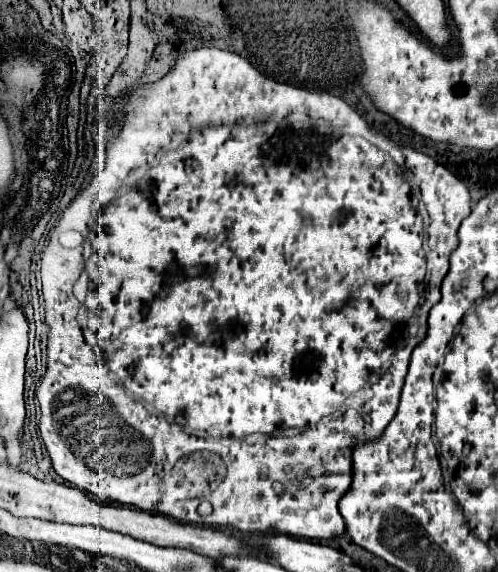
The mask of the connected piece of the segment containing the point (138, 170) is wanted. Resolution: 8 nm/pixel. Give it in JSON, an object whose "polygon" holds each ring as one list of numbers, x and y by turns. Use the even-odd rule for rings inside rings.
{"polygon":[[199,48,199,50,191,50,191,52,185,52,185,54,183,54,183,56,179,56,179,58,177,58,177,64,175,64,175,68,173,68,173,70,171,70,171,72,169,72,169,74,167,74,167,76,165,76,165,78,161,78,161,80,159,80,159,82,155,82,155,84,151,84,151,86,147,86,147,88,143,88,143,90,139,90,139,92,137,92,137,94,133,94,133,96,131,96,131,98,129,98,129,100,127,100,127,102,125,102,125,106,123,106,123,108,125,108,125,112,127,112,127,118,125,118,125,126,123,126,123,132,121,132,121,134,119,134,119,136,117,136,117,138,115,138,115,140,111,140,111,142,109,142,109,144,107,144,107,146,105,146,105,168,113,168,113,152,115,152,115,158,117,158,117,162,119,162,119,164,117,164,117,166,115,166,115,168,123,168,123,180,124,180,124,183,123,183,123,184,122,184,122,185,121,185,121,187,123,187,123,188,122,188,122,189,121,189,121,191,122,191,122,192,121,192,121,196,119,196,119,198,117,198,117,200,113,200,113,202,111,202,111,204,109,204,109,206,107,206,107,208,105,208,105,210,103,210,103,212,101,212,101,216,99,216,99,220,97,220,97,222,95,222,95,224,93,224,93,232,91,232,91,206,93,206,93,200,95,200,95,196,89,196,89,188,87,188,87,190,83,190,83,192,81,192,81,194,79,194,79,196,77,196,77,198,75,198,75,200,73,200,73,202,71,202,71,204,69,204,69,208,67,208,67,210,65,210,65,212,63,212,63,218,61,218,61,222,59,222,59,224,57,224,57,228,55,228,55,230,53,230,53,232,51,232,51,234,49,234,49,240,47,240,47,246,45,246,45,250,43,250,43,252,41,252,41,282,43,282,43,300,45,300,45,322,47,322,47,326,49,326,49,344,47,344,47,372,45,372,45,376,43,376,43,380,41,380,41,384,39,384,39,388,37,388,37,402,39,402,39,408,41,408,41,422,39,422,39,436,41,436,41,438,43,438,43,440,45,440,45,448,47,448,47,452,49,452,49,458,51,458,51,462,53,462,53,470,55,470,55,472,57,472,57,474,59,474,59,476,61,476,61,478,63,478,63,480,65,480,65,482,69,482,69,484,71,484,71,486,75,486,75,488,79,488,79,490,83,490,83,492,89,492,89,494,93,494,93,496,95,496,95,498,99,498,99,500,101,500,101,502,115,502,115,504,123,504,123,506,133,506,133,508,139,508,139,510,143,510,143,512,151,512,151,514,163,514,163,516,169,516,169,518,173,518,173,520,179,520,179,522,187,522,187,524,205,524,205,526,213,526,213,528,217,528,217,526,231,526,231,528,235,528,235,530,239,530,239,532,243,532,243,534,255,534,255,532,259,532,259,534,291,534,291,536,295,536,295,538,309,538,309,540,331,540,331,538,339,538,339,536,341,536,341,534,343,534,343,532,345,532,345,522,343,522,343,518,341,518,341,514,339,514,339,510,337,510,337,502,339,502,339,498,341,498,341,496,343,496,343,494,345,494,345,492,347,492,347,488,349,488,349,486,351,486,351,450,353,450,353,446,355,446,355,440,369,440,369,438,375,438,375,436,379,436,379,434,381,434,381,432,383,432,383,430,385,430,385,426,387,426,387,424,389,424,389,422,391,422,391,418,393,418,393,416,395,416,395,410,397,410,397,404,399,404,399,392,401,392,401,386,403,386,403,380,405,380,405,374,407,374,407,364,409,364,409,356,411,356,411,350,413,350,413,348,415,348,415,344,419,344,419,342,421,342,421,341,422,341,422,340,423,340,423,339,424,339,424,338,425,338,425,336,426,336,426,333,427,333,427,329,428,329,428,323,427,323,427,319,428,319,428,315,429,315,429,311,430,311,430,309,431,309,431,308,432,308,432,306,433,306,433,305,434,305,434,304,436,304,436,303,437,303,437,302,439,302,439,300,440,300,440,299,441,299,441,292,440,292,440,289,441,289,441,284,442,284,442,281,443,281,443,279,444,279,444,278,445,278,445,274,447,274,447,270,449,270,449,254,451,254,451,250,453,250,453,248,455,248,455,246,457,246,457,230,459,230,459,224,461,224,461,220,463,220,463,218,467,218,467,216,469,216,469,212,471,212,471,200,469,200,469,192,467,192,467,186,465,186,465,184,463,184,463,182,461,182,461,178,459,178,459,177,458,177,458,176,456,176,456,175,455,175,455,174,451,174,451,172,449,172,449,170,447,170,447,168,445,168,445,166,441,166,441,164,437,164,437,162,435,162,435,160,433,160,433,158,429,158,429,156,425,156,425,154,419,154,419,152,413,152,413,149,412,149,412,148,407,148,407,150,405,150,405,148,403,148,403,147,401,147,401,146,399,146,399,145,398,145,398,144,397,144,397,143,395,143,395,142,393,142,393,140,391,140,391,138,389,138,389,136,385,136,385,134,381,134,381,132,377,132,377,130,375,130,375,129,374,129,374,128,373,128,373,127,372,127,372,126,370,126,370,125,369,125,369,124,368,124,368,123,367,123,367,122,366,122,366,120,364,120,364,118,363,118,363,117,362,117,362,116,361,116,361,114,360,114,360,113,359,113,359,112,358,112,358,111,357,111,357,110,355,110,355,108,353,108,353,107,352,107,352,106,350,106,350,105,349,105,349,104,347,104,347,102,345,102,345,100,341,100,341,98,339,98,339,97,338,97,338,96,335,96,335,95,333,95,333,94,329,94,329,92,319,92,319,90,307,90,307,88,295,88,295,86,289,86,289,84,286,84,286,83,284,83,284,82,275,82,275,80,273,80,273,78,269,78,269,77,268,77,268,76,266,76,266,75,265,75,265,74,262,74,262,73,261,73,261,72,259,72,259,70,257,70,257,68,255,68,255,66,251,66,251,64,249,64,249,62,247,62,247,60,245,60,245,58,243,58,243,56,239,56,239,54,233,54,233,52,225,52,225,50,219,50,219,48],[87,236,89,236,89,238,91,238,91,242,93,242,93,254,91,254,91,260,89,260,89,262,87,262,87,272,89,272,89,292,87,292,87,300,85,300,85,306,87,306,87,313,86,313,86,309,85,309,85,307,84,307,84,306,83,306,83,303,82,303,82,302,83,302,83,301,78,301,78,300,77,300,77,298,75,298,75,296,74,296,74,294,73,294,73,284,75,284,75,282,77,282,77,278,79,278,79,276,80,276,80,275,81,275,81,273,82,273,82,272,83,272,83,270,84,270,84,266,85,266,85,264,84,264,84,261,85,261,85,259,84,259,84,257,83,257,83,246,84,246,84,244,85,244,85,242,86,242,86,241,87,241],[87,316,89,316,89,328,91,328,91,330,93,330,93,332,95,332,95,336,97,336,97,340,99,340,99,348,101,348,101,352,103,352,103,358,105,358,105,364,103,364,103,362,101,362,101,360,99,360,99,358,97,358,97,354,95,354,95,350,93,350,93,348,91,348,91,346,89,346,89,343,88,343,88,342,87,342,87,337,91,337,91,333,93,333,93,332,90,332,90,331,89,331,89,329,88,329,88,326,87,326],[413,316,417,316,417,332,415,332,415,334,411,334,411,332,409,332,409,330,407,330,407,322,409,322,409,320,411,320,411,318,413,318],[387,360,389,360,389,362,391,362,391,366,389,366,389,368,387,368,387,370,385,370,385,372,381,372,381,366,383,366,383,362,387,362],[107,368,109,368,109,370,111,370,111,372,113,372,113,374,115,374,115,376,117,376,117,378,119,378,119,380,121,380,121,382,123,382,123,386,119,386,119,384,117,384,117,382,115,382,115,380,113,380,113,378,111,378,111,374,109,374,109,370,107,370],[373,374,375,374,375,376,379,376,379,380,377,380,377,382,375,382,375,384,371,384,371,385,369,385,369,386,370,386,370,387,369,387,369,392,370,392,370,393,368,393,368,394,367,394,367,393,365,393,365,394,363,394,363,393,362,393,362,388,361,388,361,386,363,386,363,384,365,384,365,382,369,382,369,378,371,378,371,376,373,376],[193,452,211,452,211,454,217,454,217,456,219,456,219,462,221,462,221,464,223,464,223,466,219,466,219,468,217,468,217,466,215,466,215,476,197,476,197,478,173,478,173,476,175,476,175,474,177,474,177,472,175,472,175,466,177,466,177,462,179,462,179,460,181,460,181,458,185,458,185,456,189,456,189,454,193,454],[203,500,207,500,207,502,211,502,211,506,213,506,213,512,211,512,211,514,209,514,209,516,199,516,199,514,197,514,197,506,199,506,199,504,201,504,201,502,203,502]]}

